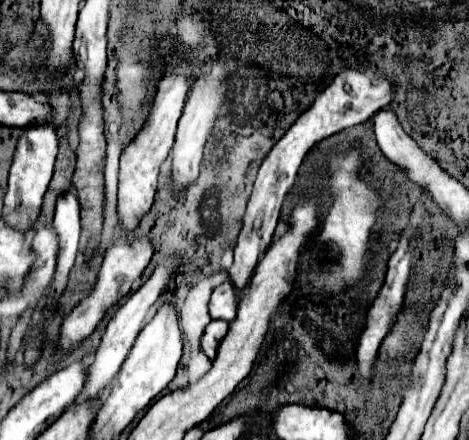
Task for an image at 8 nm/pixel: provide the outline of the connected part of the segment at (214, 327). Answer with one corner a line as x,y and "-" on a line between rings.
211,320
201,336
201,350
209,356
209,360
215,360
217,356
217,348
221,344
221,340
225,338
229,330
229,322
225,320

